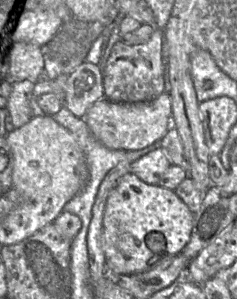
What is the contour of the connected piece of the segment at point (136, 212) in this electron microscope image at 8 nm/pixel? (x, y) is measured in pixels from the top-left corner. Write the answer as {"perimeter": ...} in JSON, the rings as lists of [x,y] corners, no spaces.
{"perimeter":[[[134,173],[122,176],[110,192],[103,215],[102,247],[114,277],[135,274],[179,254],[190,240],[193,213],[175,191],[145,183]]]}

